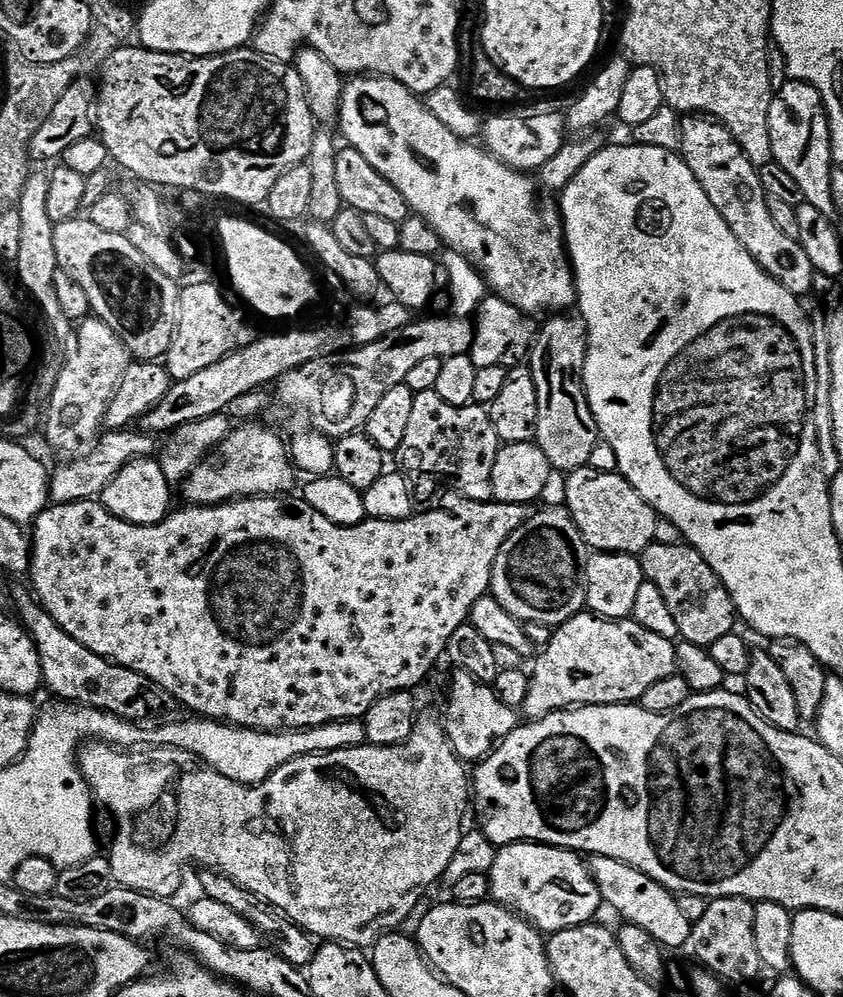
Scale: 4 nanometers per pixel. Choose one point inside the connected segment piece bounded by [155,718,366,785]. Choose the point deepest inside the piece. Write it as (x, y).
(245, 755)

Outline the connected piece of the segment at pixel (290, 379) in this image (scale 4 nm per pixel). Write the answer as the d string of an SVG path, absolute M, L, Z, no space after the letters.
M443 314L437 321L411 328L408 338L403 333L392 332L378 342L306 362L306 366L288 373L282 381L283 387L288 387L288 404L292 408L300 407L312 423L309 425L321 435L329 438L349 436L352 432L361 431L368 421L373 401L360 400L363 396L372 398L383 389L405 383L410 370L423 359L445 360L447 356L469 355L475 333L471 319Z

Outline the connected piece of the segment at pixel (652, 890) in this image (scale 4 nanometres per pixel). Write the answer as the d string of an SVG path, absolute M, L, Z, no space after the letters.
M592 856L590 860L592 877L594 878L601 901L608 904L621 917L621 921L634 924L646 930L665 949L680 948L689 943L692 939L692 924L686 922L682 910L678 907L676 896L663 888L654 878L642 874L634 866L630 866L621 860L606 858L605 856Z

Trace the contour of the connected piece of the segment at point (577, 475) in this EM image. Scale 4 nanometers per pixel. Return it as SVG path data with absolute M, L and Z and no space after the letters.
M585 466L567 473L566 480L566 507L589 549L639 554L654 542L658 513L640 497L638 490L634 490L634 486L630 486L628 479L620 475L619 471L599 472Z

